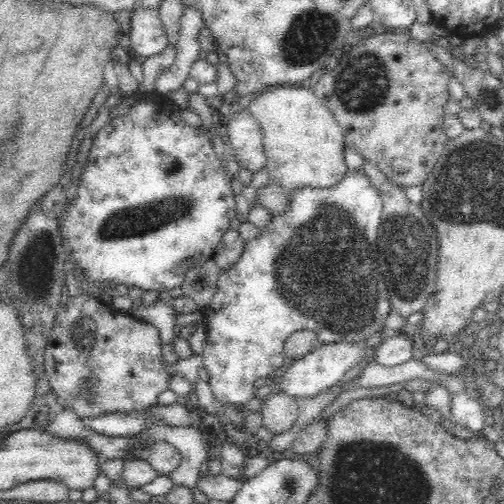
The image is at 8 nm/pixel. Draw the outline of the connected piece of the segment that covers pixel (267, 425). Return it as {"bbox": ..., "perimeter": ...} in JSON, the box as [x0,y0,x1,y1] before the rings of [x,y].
{"bbox":[258,390,299,433],"perimeter":[[[279,390],[277,393],[268,394],[262,400],[258,413],[262,417],[260,426],[273,433],[284,432],[296,422],[299,399]]]}

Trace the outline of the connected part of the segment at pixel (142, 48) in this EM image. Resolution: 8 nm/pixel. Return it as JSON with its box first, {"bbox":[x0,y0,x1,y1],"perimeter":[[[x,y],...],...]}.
{"bbox":[130,8,168,58],"perimeter":[[[139,8],[131,11],[130,39],[132,54],[155,58],[164,56],[168,45],[167,34],[159,17],[159,9]]]}

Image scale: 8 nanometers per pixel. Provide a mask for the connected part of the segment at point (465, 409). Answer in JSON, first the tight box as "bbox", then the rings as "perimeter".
{"bbox":[450,393,484,432],"perimeter":[[[466,393],[452,395],[450,399],[451,418],[455,424],[460,424],[474,432],[484,428],[484,407],[477,399],[470,398]]]}

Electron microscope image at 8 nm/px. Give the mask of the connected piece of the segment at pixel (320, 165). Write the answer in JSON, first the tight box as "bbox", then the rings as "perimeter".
{"bbox":[246,84,348,190],"perimeter":[[[280,84],[273,90],[258,92],[246,110],[258,121],[263,136],[263,147],[267,158],[270,181],[286,190],[303,187],[329,188],[341,182],[348,171],[344,161],[344,131],[336,122],[322,99],[316,96],[307,84]]]}

